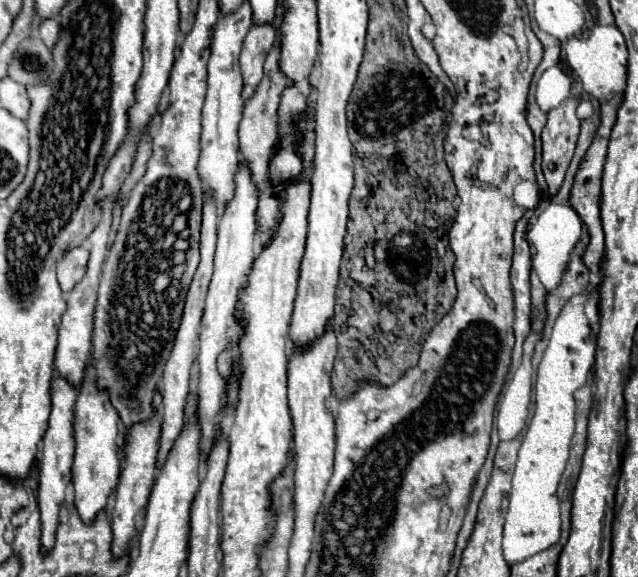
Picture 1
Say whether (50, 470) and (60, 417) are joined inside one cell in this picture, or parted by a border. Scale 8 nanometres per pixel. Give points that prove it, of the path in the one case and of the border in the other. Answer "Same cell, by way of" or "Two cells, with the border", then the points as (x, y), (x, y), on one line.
Same cell, by way of (49, 469)

